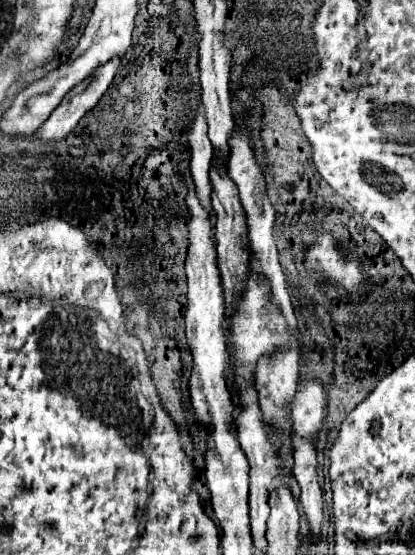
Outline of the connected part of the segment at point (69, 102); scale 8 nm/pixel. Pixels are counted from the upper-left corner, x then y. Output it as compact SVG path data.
M116 55L116 59L112 57L108 63L100 65L96 73L70 89L60 101L60 107L56 107L52 115L44 121L44 125L38 129L38 139L44 143L64 139L78 125L78 121L102 99L116 75L120 61L122 55Z

